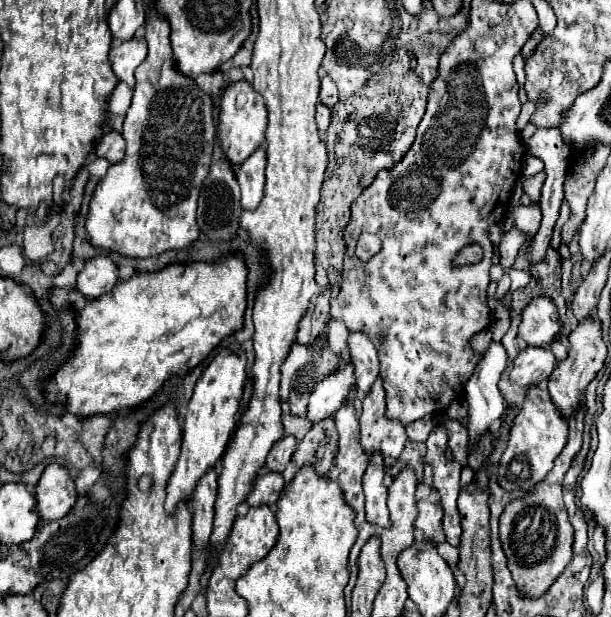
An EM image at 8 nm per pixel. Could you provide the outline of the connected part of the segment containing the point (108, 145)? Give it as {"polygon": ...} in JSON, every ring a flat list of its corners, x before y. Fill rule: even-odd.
{"polygon":[[110,130,108,134,104,134,100,144,96,146,96,154,106,158,110,164,120,162,124,158,124,150,126,150,126,142,124,142,122,134,116,130]]}

